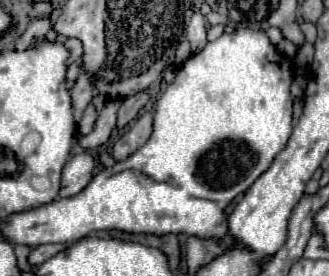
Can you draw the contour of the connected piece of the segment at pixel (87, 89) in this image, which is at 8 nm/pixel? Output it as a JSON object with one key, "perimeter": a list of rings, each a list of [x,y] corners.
{"perimeter":[[[82,71],[82,75],[76,79],[76,85],[70,91],[70,95],[72,95],[72,103],[74,103],[74,117],[76,117],[76,121],[80,121],[84,109],[94,99],[94,85],[92,85],[90,75],[86,71]]]}

